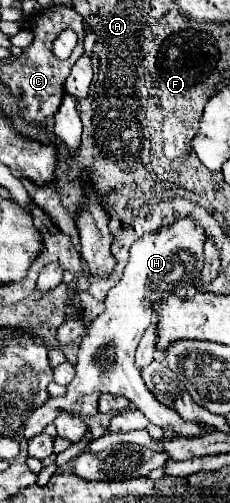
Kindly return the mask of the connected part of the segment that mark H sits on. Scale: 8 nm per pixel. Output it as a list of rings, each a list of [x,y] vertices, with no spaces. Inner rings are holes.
[[[179,218],[171,226],[161,226],[153,234],[145,234],[133,242],[129,250],[129,262],[123,270],[123,278],[117,286],[113,286],[105,298],[105,312],[99,314],[85,330],[85,338],[81,340],[79,358],[75,364],[75,378],[67,386],[67,394],[61,398],[49,398],[45,404],[35,408],[35,412],[27,418],[27,440],[41,434],[47,424],[51,424],[59,412],[71,412],[77,416],[95,416],[97,414],[97,400],[103,392],[125,396],[131,400],[137,410],[145,414],[145,418],[159,426],[171,428],[179,436],[199,436],[199,424],[185,422],[175,410],[163,406],[155,396],[147,390],[139,370],[135,368],[135,350],[155,320],[153,302],[159,298],[177,296],[187,298],[189,294],[197,292],[203,268],[203,244],[205,232],[203,226],[193,218]]]

